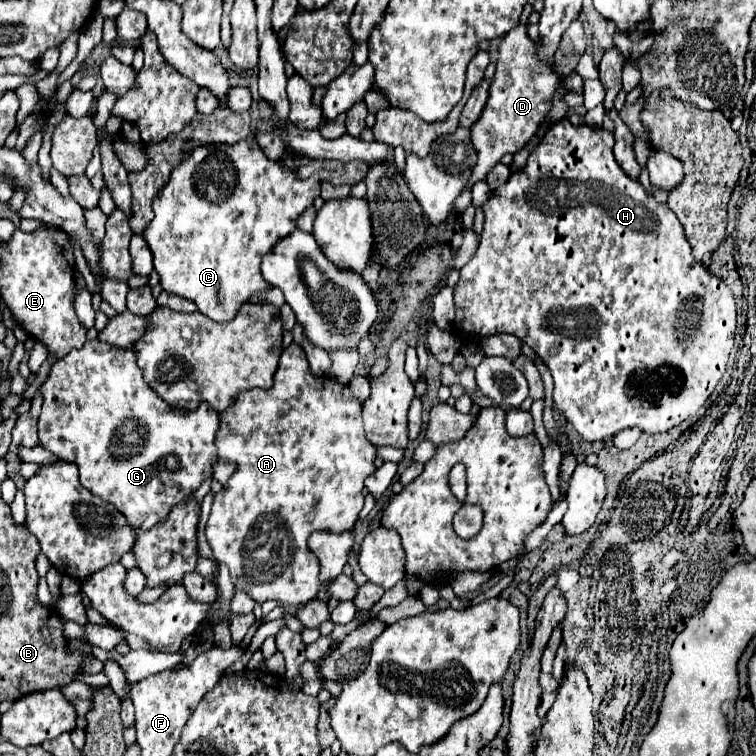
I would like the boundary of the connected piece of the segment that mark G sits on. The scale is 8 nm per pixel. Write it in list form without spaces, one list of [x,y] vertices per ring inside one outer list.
[[[98,338],[88,340],[80,350],[68,352],[52,366],[40,392],[44,398],[38,418],[40,446],[60,460],[76,462],[80,468],[80,484],[102,500],[114,504],[132,528],[152,528],[168,516],[174,504],[186,500],[206,478],[212,476],[212,464],[218,460],[214,446],[218,412],[208,404],[200,404],[198,410],[192,412],[170,408],[144,382],[132,348],[110,346]]]

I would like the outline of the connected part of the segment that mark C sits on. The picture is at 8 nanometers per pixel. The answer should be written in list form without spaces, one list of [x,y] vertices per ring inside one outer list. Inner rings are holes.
[[[248,136],[234,146],[208,144],[184,152],[180,164],[170,172],[168,182],[160,188],[152,204],[154,218],[142,232],[154,254],[154,270],[160,276],[162,288],[192,300],[204,316],[210,316],[216,322],[232,320],[240,304],[248,302],[252,294],[272,288],[260,272],[260,260],[272,252],[276,242],[294,232],[298,216],[312,206],[318,194],[320,180],[316,180],[316,176],[298,180],[280,162],[268,160],[254,136]]]

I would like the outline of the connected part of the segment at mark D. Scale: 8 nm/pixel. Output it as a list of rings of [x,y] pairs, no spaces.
[[[518,24],[512,28],[498,44],[496,74],[490,84],[488,102],[480,114],[480,120],[470,128],[472,144],[478,152],[478,164],[468,186],[486,178],[492,166],[508,152],[518,152],[538,130],[552,108],[552,98],[560,84],[558,74],[538,58],[540,44],[528,36],[528,24]]]

